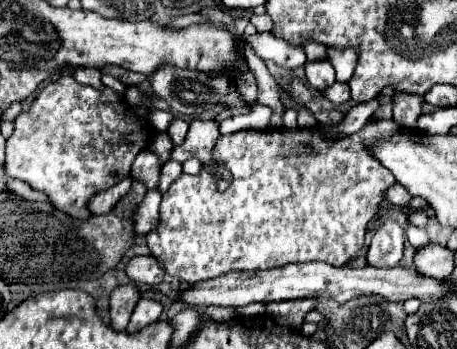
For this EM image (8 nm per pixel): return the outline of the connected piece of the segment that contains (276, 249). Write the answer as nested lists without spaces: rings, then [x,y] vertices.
[[[369,121],[361,131],[345,139],[325,139],[319,129],[297,131],[237,131],[223,135],[215,149],[215,163],[233,173],[233,181],[225,191],[217,191],[211,167],[199,175],[181,175],[161,201],[161,225],[147,235],[151,253],[161,261],[165,271],[187,283],[197,283],[225,275],[229,271],[273,269],[289,263],[323,261],[343,267],[353,259],[365,239],[367,223],[379,211],[383,193],[395,183],[395,177],[375,157],[367,145],[377,139],[389,139],[395,121]]]

